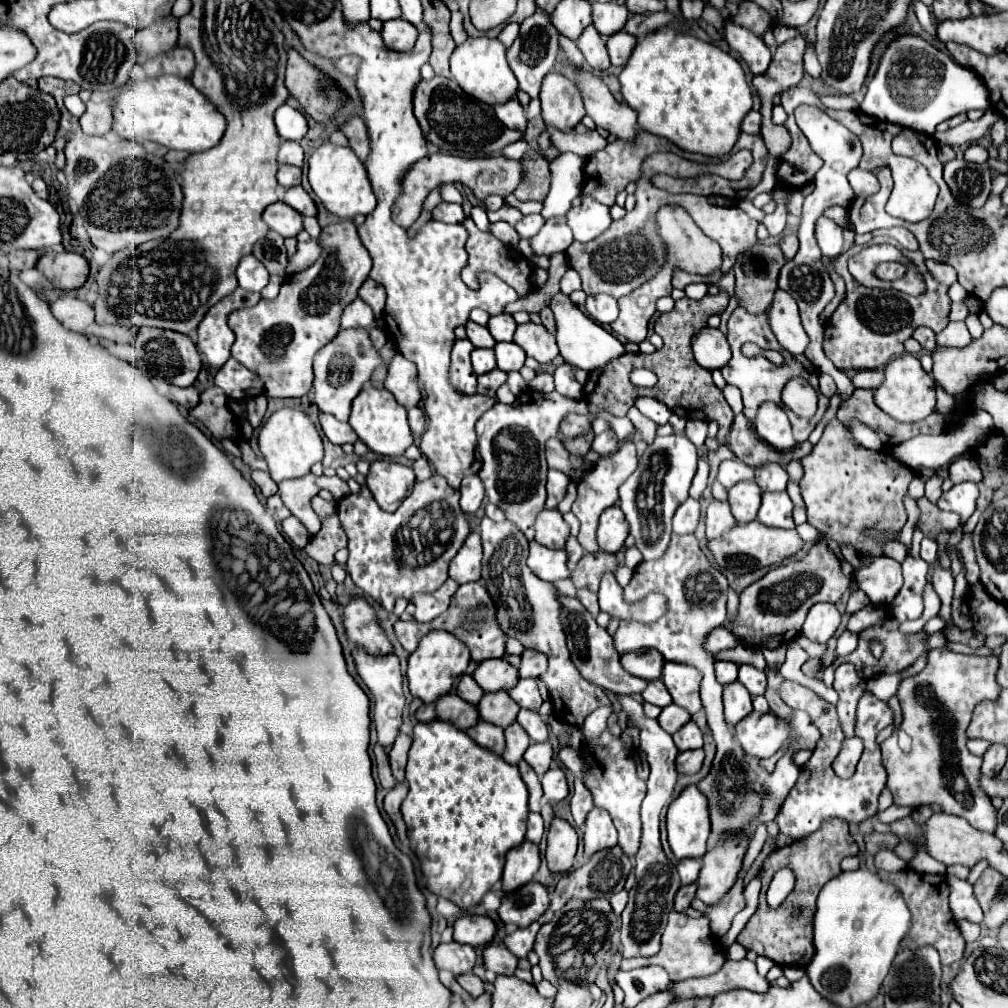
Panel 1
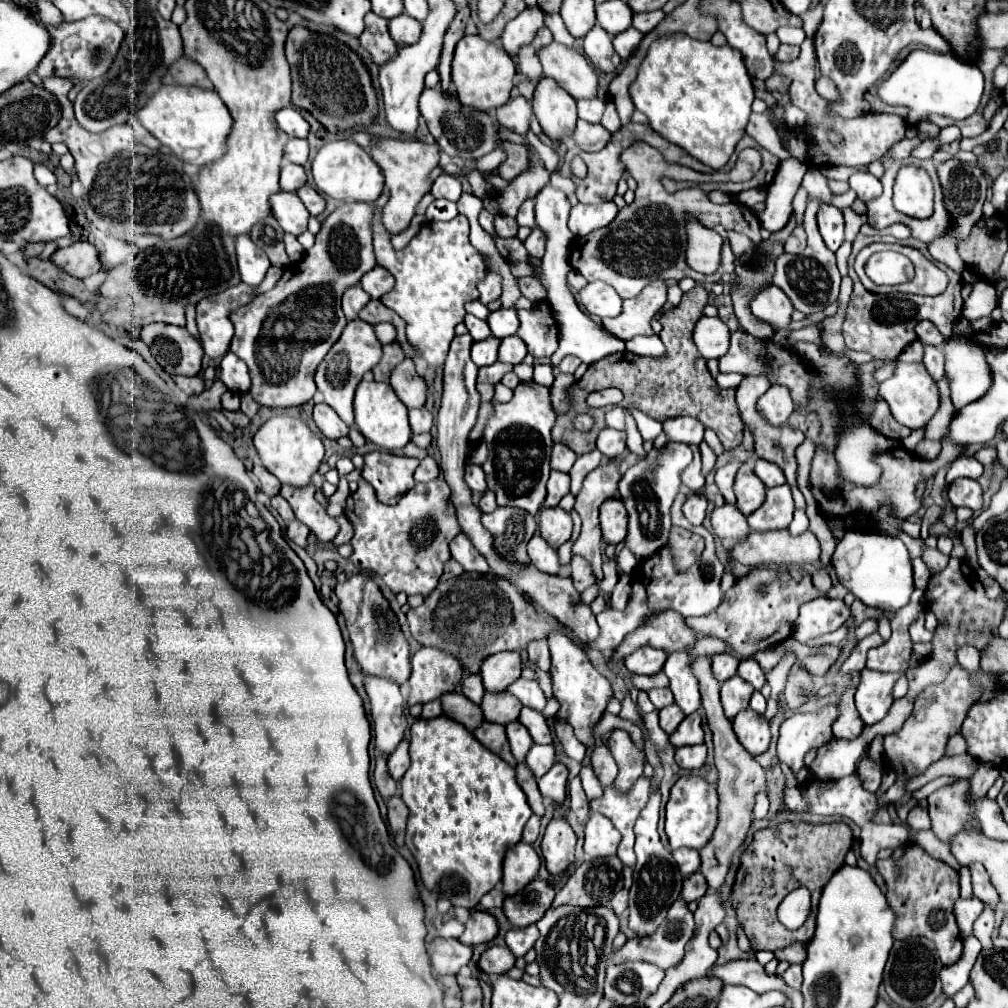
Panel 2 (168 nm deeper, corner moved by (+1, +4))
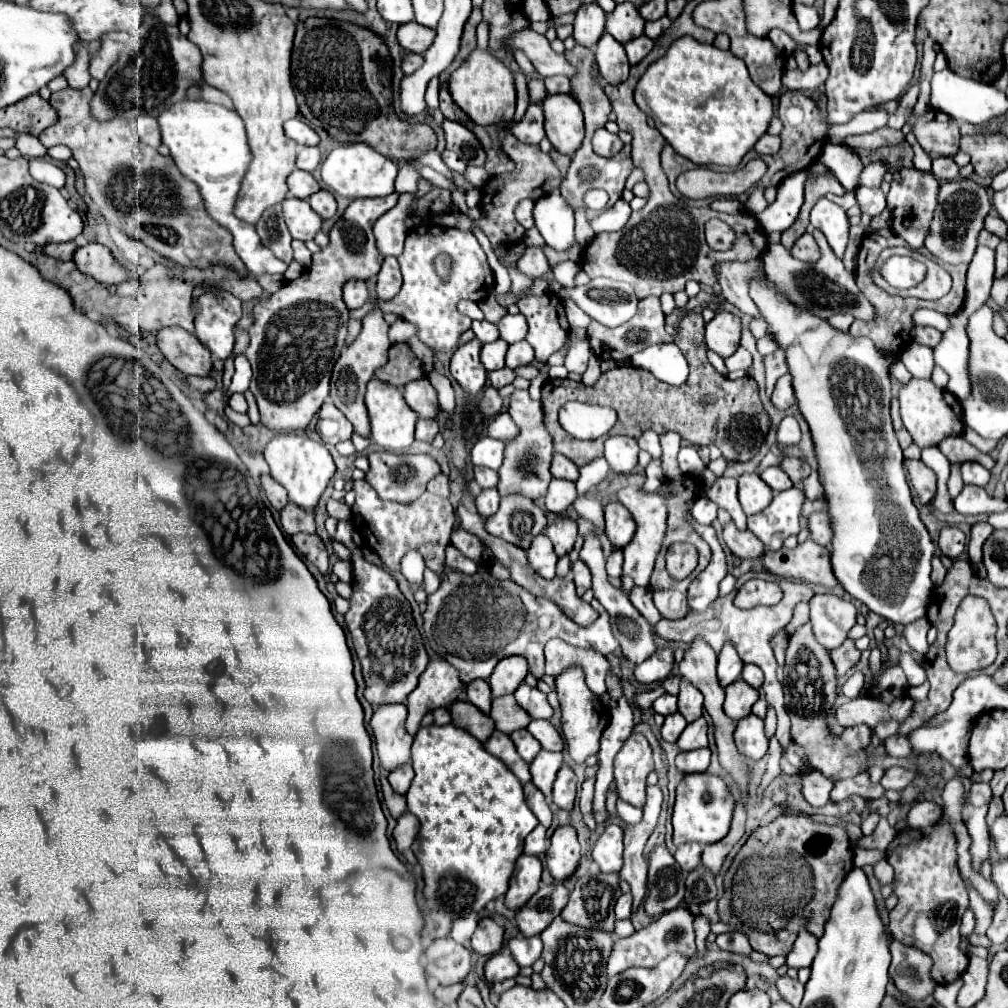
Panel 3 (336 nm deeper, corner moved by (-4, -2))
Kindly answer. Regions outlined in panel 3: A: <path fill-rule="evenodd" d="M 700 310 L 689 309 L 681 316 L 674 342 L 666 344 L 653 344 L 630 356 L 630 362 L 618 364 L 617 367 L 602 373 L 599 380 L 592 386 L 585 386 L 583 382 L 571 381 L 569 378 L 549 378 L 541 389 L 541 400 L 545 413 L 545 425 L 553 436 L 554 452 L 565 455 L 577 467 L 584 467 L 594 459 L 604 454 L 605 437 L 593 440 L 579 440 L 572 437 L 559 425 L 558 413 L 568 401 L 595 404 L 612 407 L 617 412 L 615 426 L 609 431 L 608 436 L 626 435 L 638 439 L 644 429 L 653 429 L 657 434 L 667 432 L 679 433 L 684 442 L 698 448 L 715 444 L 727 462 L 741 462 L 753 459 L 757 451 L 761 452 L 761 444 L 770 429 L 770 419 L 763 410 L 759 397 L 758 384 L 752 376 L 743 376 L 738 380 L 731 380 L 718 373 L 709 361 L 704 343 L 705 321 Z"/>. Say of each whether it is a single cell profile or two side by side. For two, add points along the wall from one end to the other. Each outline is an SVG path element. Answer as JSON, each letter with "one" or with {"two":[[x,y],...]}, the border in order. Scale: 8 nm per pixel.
{"A":{"two":[[674,342],[689,369],[687,378],[679,385],[666,383],[648,370],[629,363]]}}

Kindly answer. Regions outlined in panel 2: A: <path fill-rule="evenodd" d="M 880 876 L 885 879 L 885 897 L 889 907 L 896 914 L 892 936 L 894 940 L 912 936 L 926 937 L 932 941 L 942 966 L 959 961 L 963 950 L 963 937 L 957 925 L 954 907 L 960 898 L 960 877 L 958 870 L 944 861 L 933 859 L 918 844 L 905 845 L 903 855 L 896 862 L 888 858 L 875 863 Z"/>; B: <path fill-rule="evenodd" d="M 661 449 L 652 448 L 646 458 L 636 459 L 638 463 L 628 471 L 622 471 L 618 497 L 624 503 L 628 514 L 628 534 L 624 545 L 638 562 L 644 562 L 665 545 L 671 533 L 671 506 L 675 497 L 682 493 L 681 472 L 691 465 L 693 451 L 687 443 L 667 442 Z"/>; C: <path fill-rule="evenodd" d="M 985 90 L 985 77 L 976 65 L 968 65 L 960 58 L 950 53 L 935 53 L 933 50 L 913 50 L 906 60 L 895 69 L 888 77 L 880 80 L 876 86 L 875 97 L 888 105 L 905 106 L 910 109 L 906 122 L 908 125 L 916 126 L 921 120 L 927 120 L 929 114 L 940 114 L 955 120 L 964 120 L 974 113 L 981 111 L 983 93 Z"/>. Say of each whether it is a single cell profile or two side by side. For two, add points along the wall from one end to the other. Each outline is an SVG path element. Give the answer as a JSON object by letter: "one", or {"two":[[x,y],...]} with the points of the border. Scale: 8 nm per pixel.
{"A":"one","B":"one","C":"one"}

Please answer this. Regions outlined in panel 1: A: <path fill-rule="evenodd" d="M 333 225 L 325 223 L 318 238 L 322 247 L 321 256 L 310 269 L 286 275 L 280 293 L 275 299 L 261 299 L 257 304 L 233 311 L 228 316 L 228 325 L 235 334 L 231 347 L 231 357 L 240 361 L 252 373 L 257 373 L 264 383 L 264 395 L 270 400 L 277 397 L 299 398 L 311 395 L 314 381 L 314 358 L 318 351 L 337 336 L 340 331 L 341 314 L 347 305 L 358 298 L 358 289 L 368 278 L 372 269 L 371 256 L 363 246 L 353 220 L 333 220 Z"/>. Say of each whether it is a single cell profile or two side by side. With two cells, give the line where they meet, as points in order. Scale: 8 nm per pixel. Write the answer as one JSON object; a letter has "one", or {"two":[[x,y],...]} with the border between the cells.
{"A":"one"}

